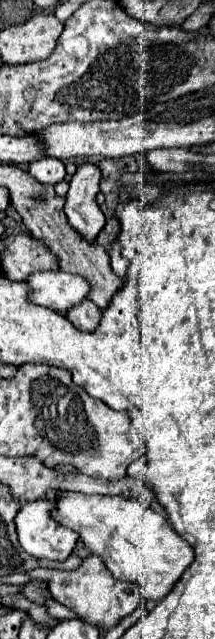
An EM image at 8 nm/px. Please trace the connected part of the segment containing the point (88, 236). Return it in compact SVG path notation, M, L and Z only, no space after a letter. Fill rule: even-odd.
M80 164L70 180L70 190L66 194L66 216L70 226L84 236L84 240L96 242L102 232L106 218L96 204L96 194L100 192L100 170L96 164Z

